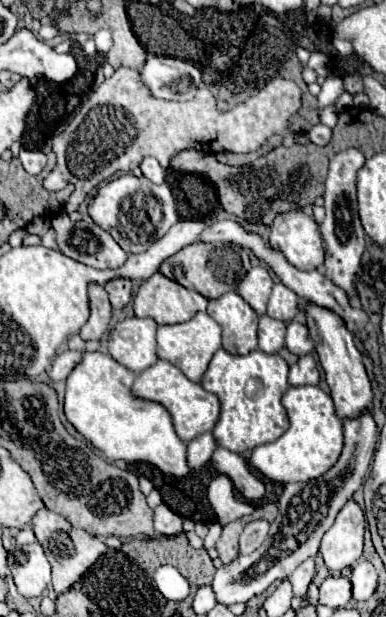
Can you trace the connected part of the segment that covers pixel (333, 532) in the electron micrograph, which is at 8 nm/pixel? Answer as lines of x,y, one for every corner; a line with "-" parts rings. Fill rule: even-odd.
351,498
321,540
321,556
329,570
343,570
361,558
365,524
361,506

